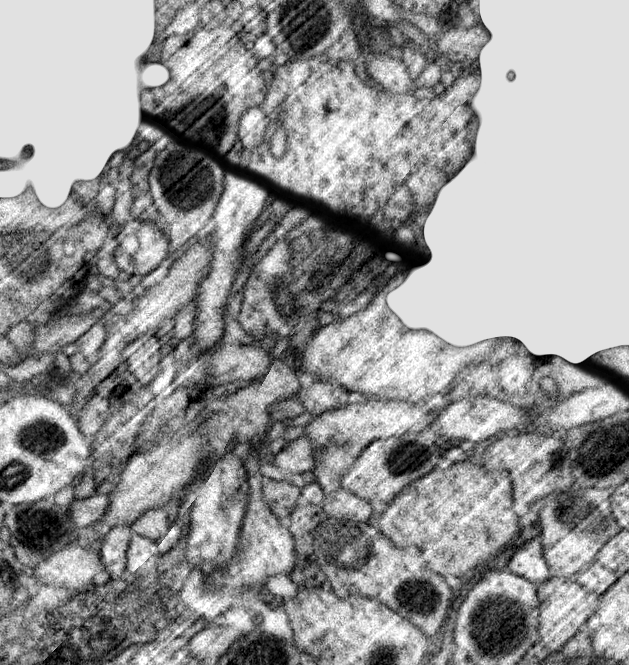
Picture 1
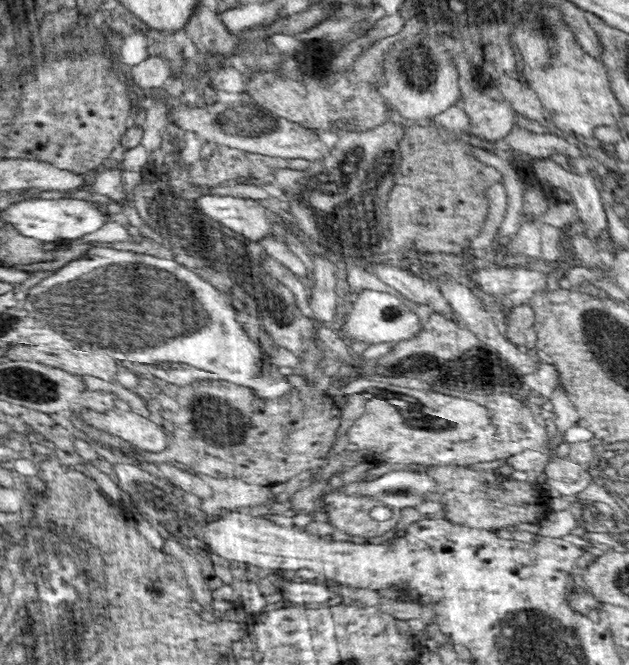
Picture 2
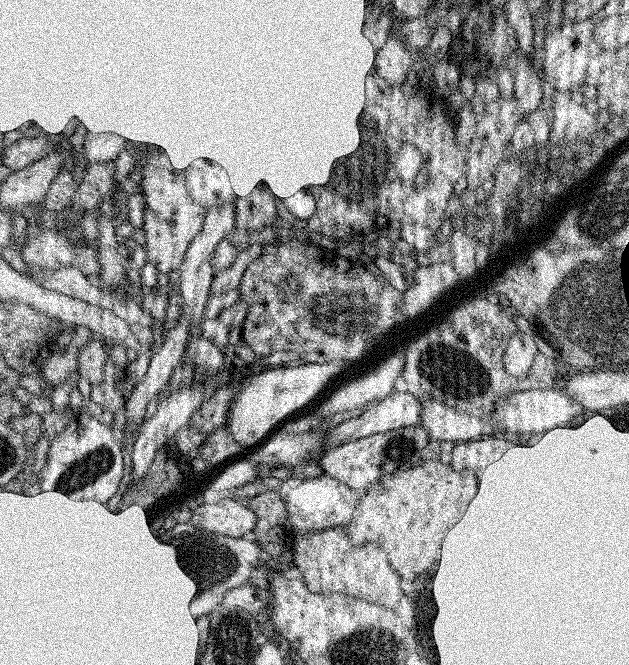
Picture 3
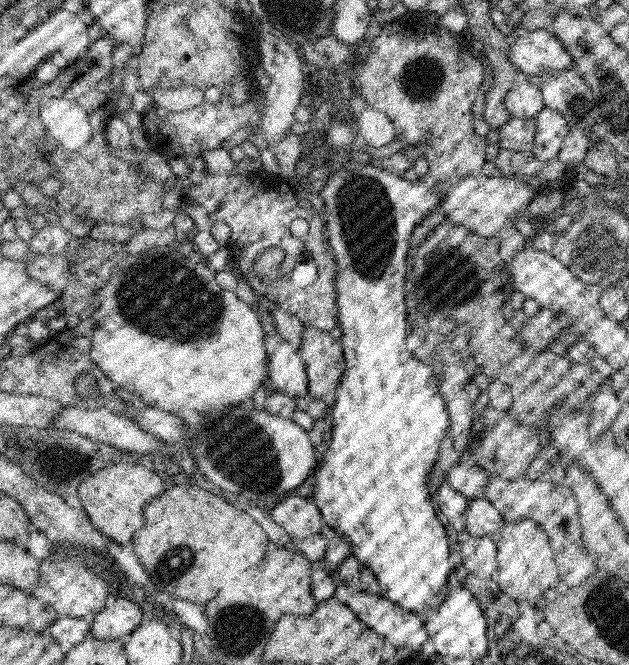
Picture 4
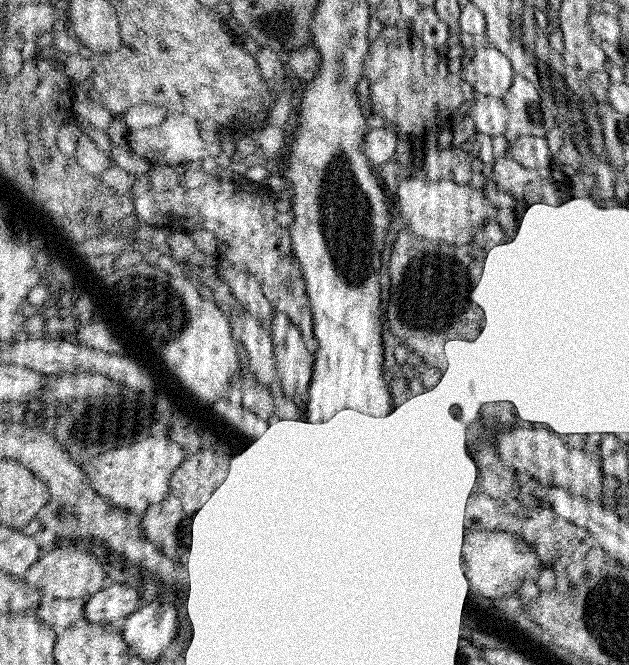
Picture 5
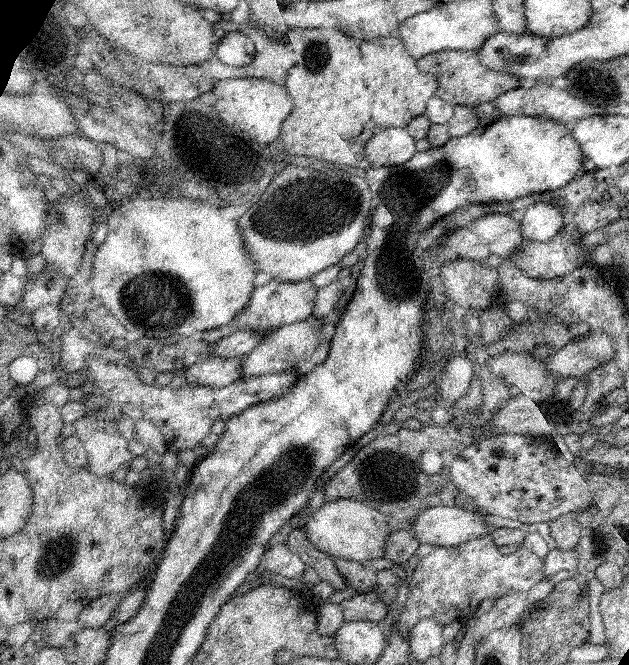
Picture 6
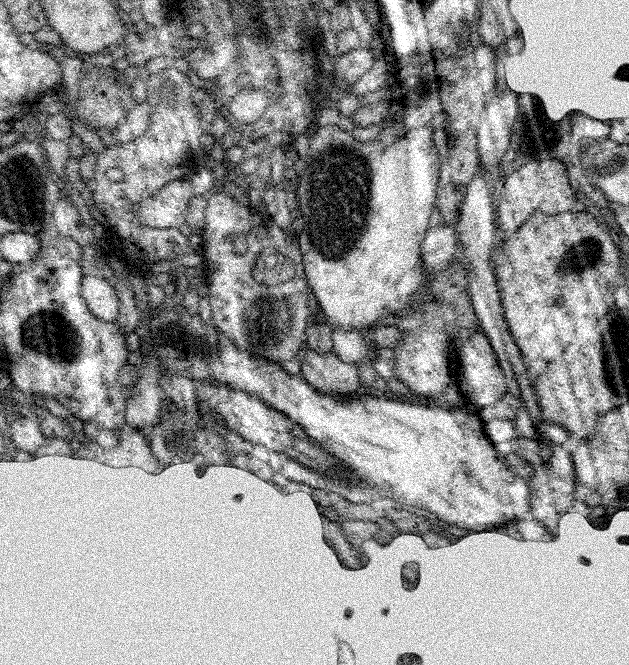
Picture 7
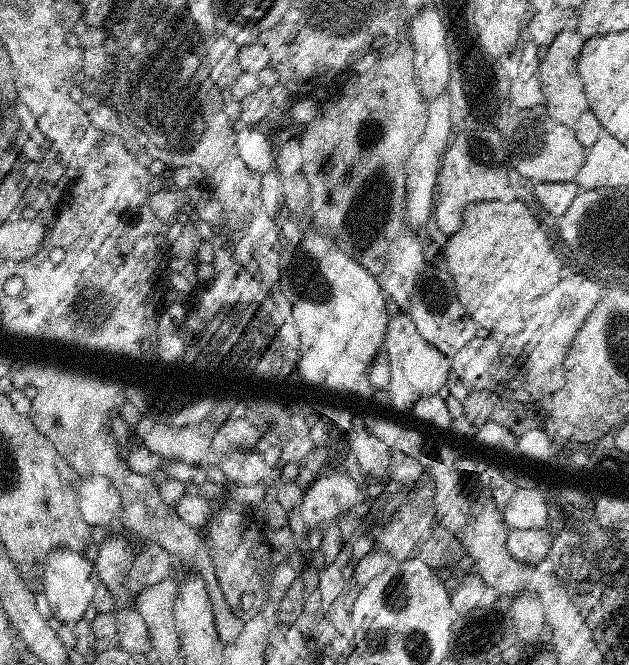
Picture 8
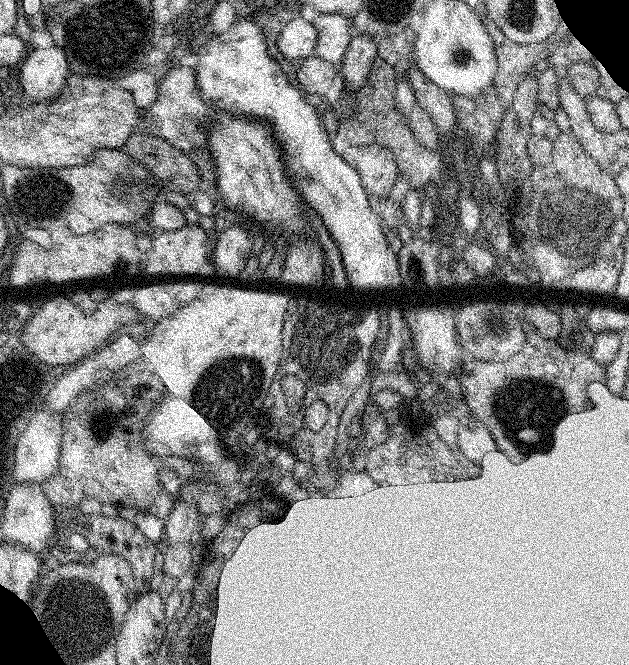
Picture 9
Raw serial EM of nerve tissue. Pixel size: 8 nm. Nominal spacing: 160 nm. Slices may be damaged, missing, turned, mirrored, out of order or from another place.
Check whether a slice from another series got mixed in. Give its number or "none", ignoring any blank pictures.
2

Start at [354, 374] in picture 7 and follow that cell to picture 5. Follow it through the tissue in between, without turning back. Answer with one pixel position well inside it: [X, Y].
[295, 368]

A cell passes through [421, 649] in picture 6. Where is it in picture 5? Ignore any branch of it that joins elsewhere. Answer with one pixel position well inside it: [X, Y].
[532, 152]

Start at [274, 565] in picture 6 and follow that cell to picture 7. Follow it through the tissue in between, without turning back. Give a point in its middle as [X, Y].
[96, 292]

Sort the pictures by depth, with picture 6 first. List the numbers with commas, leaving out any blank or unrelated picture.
6, 5, 4, 7, 9, 1, 8, 3

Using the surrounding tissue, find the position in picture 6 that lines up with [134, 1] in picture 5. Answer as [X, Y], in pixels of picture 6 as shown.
[3, 561]

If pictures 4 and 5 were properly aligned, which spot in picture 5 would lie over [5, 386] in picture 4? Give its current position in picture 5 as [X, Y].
[29, 368]

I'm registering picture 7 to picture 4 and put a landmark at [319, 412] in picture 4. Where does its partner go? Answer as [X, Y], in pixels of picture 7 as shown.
[361, 368]

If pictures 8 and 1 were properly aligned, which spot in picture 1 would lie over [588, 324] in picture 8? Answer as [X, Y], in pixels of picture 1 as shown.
[400, 615]

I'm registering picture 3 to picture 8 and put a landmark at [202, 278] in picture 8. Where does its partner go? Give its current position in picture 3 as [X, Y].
[398, 265]

